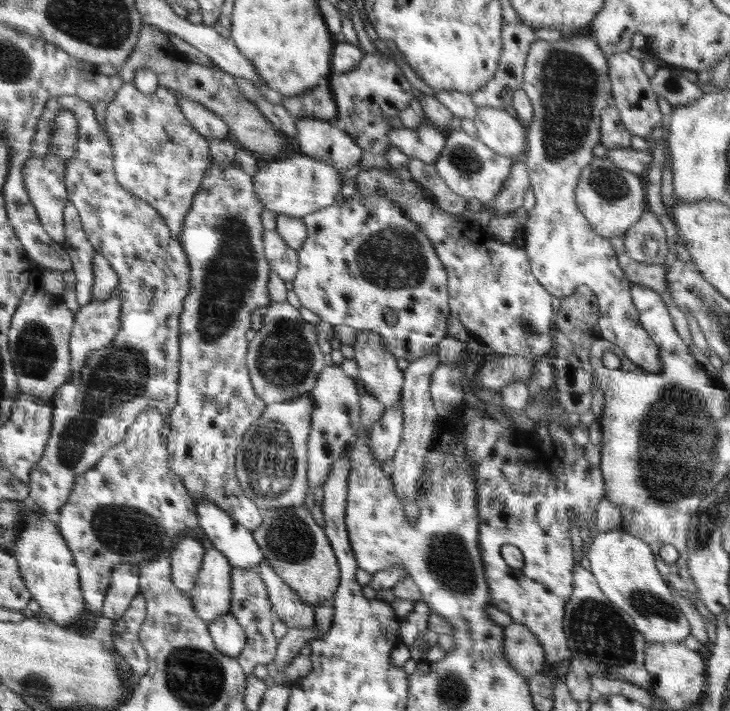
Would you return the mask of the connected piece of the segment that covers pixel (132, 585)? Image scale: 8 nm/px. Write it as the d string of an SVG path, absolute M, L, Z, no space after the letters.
M118 564L112 571L111 583L104 595L102 616L119 619L128 608L132 599L139 594L139 570L141 564Z

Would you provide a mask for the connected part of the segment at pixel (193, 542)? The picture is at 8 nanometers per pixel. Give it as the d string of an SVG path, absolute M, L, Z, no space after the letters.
M184 535L176 539L170 550L171 577L176 588L188 592L196 586L205 551L196 538Z

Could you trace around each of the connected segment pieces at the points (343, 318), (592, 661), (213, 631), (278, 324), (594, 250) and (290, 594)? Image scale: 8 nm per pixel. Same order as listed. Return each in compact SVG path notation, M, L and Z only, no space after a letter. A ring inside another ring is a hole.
M355 193L342 202L302 217L307 238L298 251L299 268L291 282L300 304L316 313L320 320L332 326L346 324L357 331L379 333L390 354L410 363L432 353L447 336L446 322L451 312L444 264L436 257L424 232L399 210L395 202L380 194L362 196Z
M576 562L572 572L573 590L565 606L564 634L571 658L578 659L590 677L604 676L624 680L649 689L650 676L644 664L645 638L636 630L633 620L600 590L592 573Z
M230 610L216 617L212 623L207 624L207 627L216 649L232 658L238 658L246 645L247 638L244 629Z
M287 300L271 302L262 324L262 328L249 341L246 358L246 368L256 396L271 405L308 393L329 363L317 344L315 324L302 319L298 308Z
M578 32L574 36L557 41L537 40L529 46L529 53L523 70L521 89L532 103L534 115L525 124L527 150L524 161L535 196L535 206L527 212L527 223L523 231L525 246L532 275L552 296L564 297L572 294L579 285L588 286L596 295L599 315L598 332L601 339L610 341L624 351L626 358L648 371L659 371L661 360L657 347L639 320L639 312L634 306L630 291L632 284L618 264L618 255L610 240L597 236L576 207L574 191L580 173L593 160L592 150L600 144L601 114L610 103L611 82L608 76L607 57L598 48L596 39Z
M265 558L258 564L258 572L268 590L272 611L287 629L315 626L315 608L302 601Z

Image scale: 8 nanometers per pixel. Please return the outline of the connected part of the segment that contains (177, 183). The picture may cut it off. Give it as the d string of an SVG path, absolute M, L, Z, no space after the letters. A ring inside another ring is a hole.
M132 82L124 83L114 100L107 104L105 120L105 129L112 145L114 174L118 184L122 185L126 191L130 191L132 195L148 201L148 204L163 217L169 231L178 240L186 214L192 207L194 194L198 192L204 178L204 172L213 164L208 140L184 116L178 104L178 96L166 87L159 86L154 92L146 94L138 90Z

